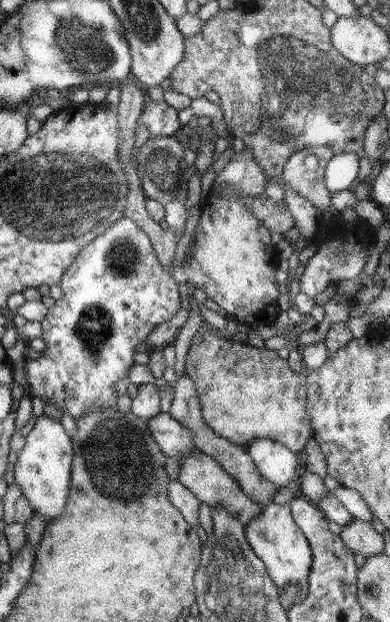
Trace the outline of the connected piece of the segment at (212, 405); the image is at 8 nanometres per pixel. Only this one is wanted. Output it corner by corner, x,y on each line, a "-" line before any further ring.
200,327
186,355
185,374
195,382
203,421
219,437
234,445
249,447
253,439
271,439
292,452
304,451
312,437
311,419
306,410
306,372
297,374
289,362
279,357
277,350
259,348
246,342
233,341

